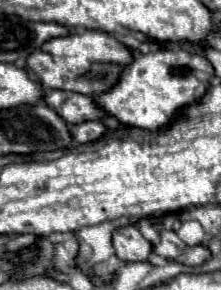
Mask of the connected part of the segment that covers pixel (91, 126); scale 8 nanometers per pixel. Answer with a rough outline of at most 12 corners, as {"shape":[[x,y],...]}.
{"shape":[[104,122],[72,126],[76,144],[98,142],[108,134]]}

